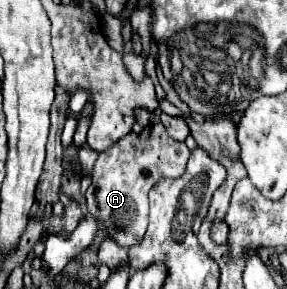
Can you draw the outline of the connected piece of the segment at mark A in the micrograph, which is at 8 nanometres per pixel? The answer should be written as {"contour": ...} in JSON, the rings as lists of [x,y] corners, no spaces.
{"contour":[[[162,123],[148,125],[140,135],[128,133],[124,139],[102,151],[94,163],[92,183],[86,191],[88,213],[92,213],[120,247],[142,241],[148,227],[148,191],[160,179],[180,177],[186,169],[190,149],[166,135]]]}

